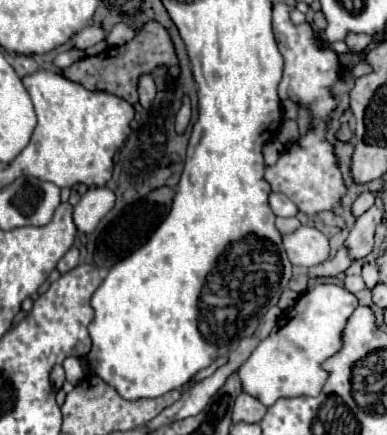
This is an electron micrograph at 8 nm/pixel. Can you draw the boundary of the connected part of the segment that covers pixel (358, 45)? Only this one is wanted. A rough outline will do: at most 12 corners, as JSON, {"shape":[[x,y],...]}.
{"shape":[[349,35],[345,39],[353,53],[363,51],[371,37]]}

